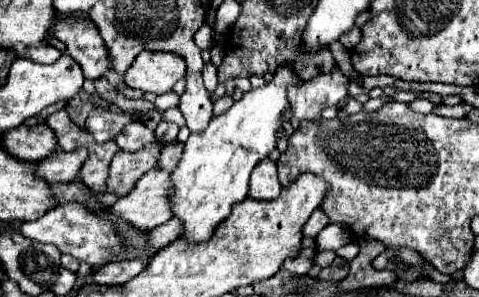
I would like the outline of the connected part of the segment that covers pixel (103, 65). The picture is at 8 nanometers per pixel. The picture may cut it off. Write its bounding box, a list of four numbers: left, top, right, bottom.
[52,24,110,80]

